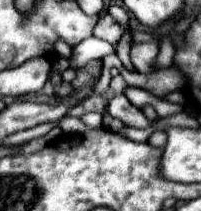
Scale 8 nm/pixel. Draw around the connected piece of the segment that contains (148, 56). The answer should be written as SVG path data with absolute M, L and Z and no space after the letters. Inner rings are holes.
M135 43L131 47L131 63L139 73L149 73L159 53L159 43Z

